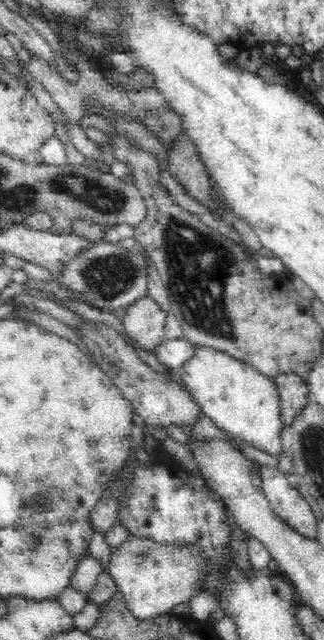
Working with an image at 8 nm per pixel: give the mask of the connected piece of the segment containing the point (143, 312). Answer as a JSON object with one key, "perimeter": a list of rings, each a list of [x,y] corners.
{"perimeter":[[[147,294],[127,307],[122,322],[130,340],[153,354],[165,340],[166,316],[167,313]]]}

